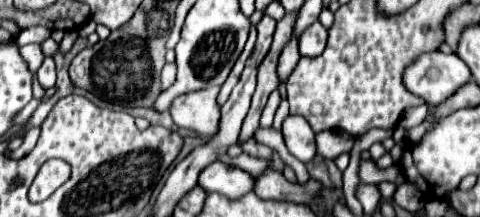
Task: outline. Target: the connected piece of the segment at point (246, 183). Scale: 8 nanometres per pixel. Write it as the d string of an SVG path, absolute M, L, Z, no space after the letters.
M214 161L210 165L206 165L200 171L198 177L198 185L206 191L206 193L222 193L230 199L238 199L246 193L252 191L254 187L254 177L242 169L224 165L220 161Z

